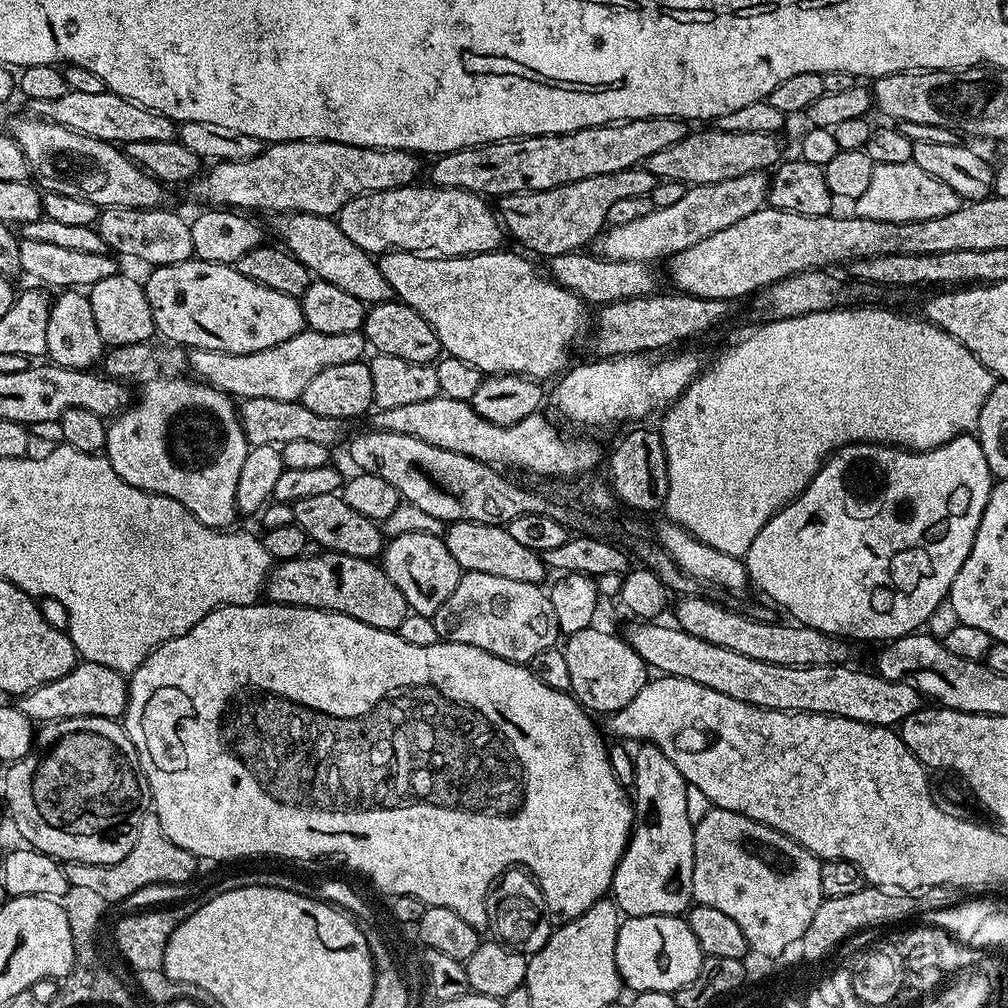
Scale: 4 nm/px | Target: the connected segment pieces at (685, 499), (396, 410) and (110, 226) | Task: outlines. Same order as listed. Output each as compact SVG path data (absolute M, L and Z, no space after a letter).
M841 306L831 308L828 312L770 320L761 323L757 332L750 333L733 348L726 349L709 368L707 365L663 413L664 421L658 425L668 471L668 493L662 505L662 512L668 515L665 517L671 523L685 528L691 536L695 536L706 546L714 546L714 550L722 550L722 554L744 558L750 550L750 542L758 538L758 530L762 530L762 526L770 522L775 512L779 512L784 505L803 494L812 480L812 475L842 445L891 444L913 452L925 452L950 442L956 436L971 433L980 421L980 411L992 389L992 371L982 362L978 362L978 358L974 358L974 354L970 354L966 346L962 346L938 326L923 318L911 320L908 316L899 316L896 312L899 311L889 310L884 306Z
M441 395L426 402L410 402L410 406L382 408L375 414L377 416L370 422L372 428L410 434L414 438L422 438L422 442L430 442L430 446L438 446L454 454L466 454L484 464L509 464L536 476L580 476L602 460L602 452L600 456L600 448L594 441L564 440L563 434L544 414L522 418L522 422L514 422L510 426L498 426L494 422L486 422L469 401Z
M114 206L103 209L98 227L102 238L113 253L124 256L137 256L148 266L177 264L193 259L194 242L190 238L190 223L176 212L167 212L167 207L131 208Z

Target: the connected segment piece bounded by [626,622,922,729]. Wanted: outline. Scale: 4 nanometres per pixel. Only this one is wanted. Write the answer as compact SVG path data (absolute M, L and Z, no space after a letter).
M632 622L628 632L626 631L628 644L643 658L649 669L665 676L677 676L686 678L690 682L698 682L698 686L710 686L710 690L718 690L718 694L726 694L726 698L734 698L738 702L746 702L750 706L769 708L779 712L813 712L827 716L841 716L850 718L854 722L890 729L895 729L922 706L922 693L915 684L887 680L872 670L859 672L858 669L852 668L853 666L848 664L778 666L774 662L758 662L758 658L746 658L746 654L726 650L726 646L714 646L714 642L694 638L694 634L686 634L679 626L660 623L664 622Z

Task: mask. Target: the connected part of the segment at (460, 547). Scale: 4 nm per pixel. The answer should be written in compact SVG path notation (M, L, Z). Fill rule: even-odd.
M458 520L447 525L442 539L450 550L452 560L458 562L458 566L464 572L494 574L496 578L511 578L514 582L530 582L538 585L545 583L546 565L543 555L520 545L508 533L507 527Z

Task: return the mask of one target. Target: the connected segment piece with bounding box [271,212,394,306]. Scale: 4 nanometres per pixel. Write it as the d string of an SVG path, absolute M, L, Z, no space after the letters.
M277 212L271 220L276 231L275 239L288 249L291 256L298 258L302 266L309 268L315 279L342 286L346 294L354 294L354 298L361 300L365 306L393 299L392 287L386 278L382 278L379 263L366 250L354 246L354 242L342 234L339 223L333 217L309 212Z

